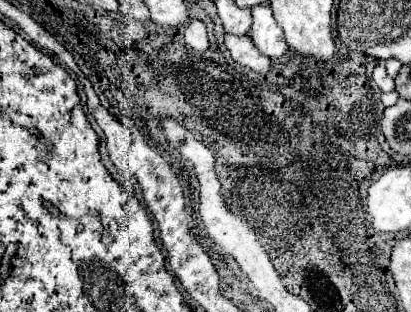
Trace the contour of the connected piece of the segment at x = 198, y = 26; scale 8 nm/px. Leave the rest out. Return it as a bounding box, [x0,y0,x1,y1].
[183,19,209,53]

